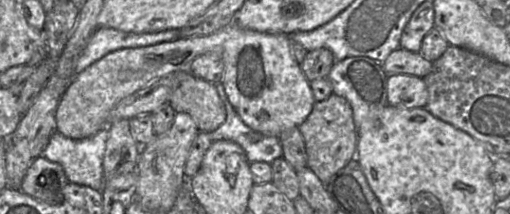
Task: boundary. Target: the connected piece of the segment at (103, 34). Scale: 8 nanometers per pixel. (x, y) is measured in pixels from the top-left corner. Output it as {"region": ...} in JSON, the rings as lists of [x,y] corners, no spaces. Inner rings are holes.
{"region":[[[98,28],[77,61],[75,76],[114,51],[125,48],[146,47],[179,38],[180,29],[154,33],[129,33],[114,28]]]}

